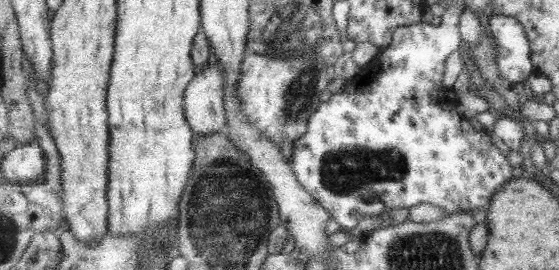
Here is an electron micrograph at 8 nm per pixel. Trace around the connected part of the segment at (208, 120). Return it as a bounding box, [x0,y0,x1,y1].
[185,64,227,135]

